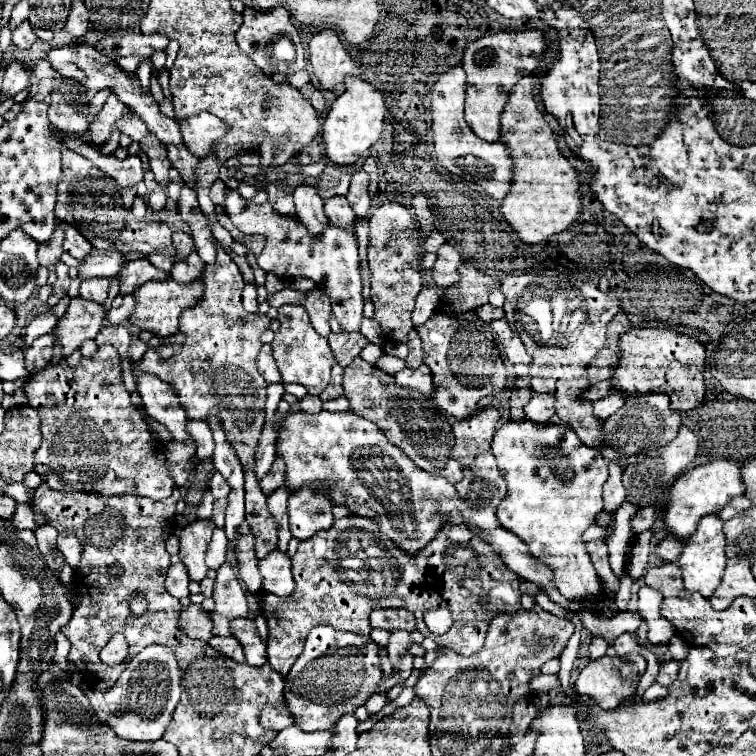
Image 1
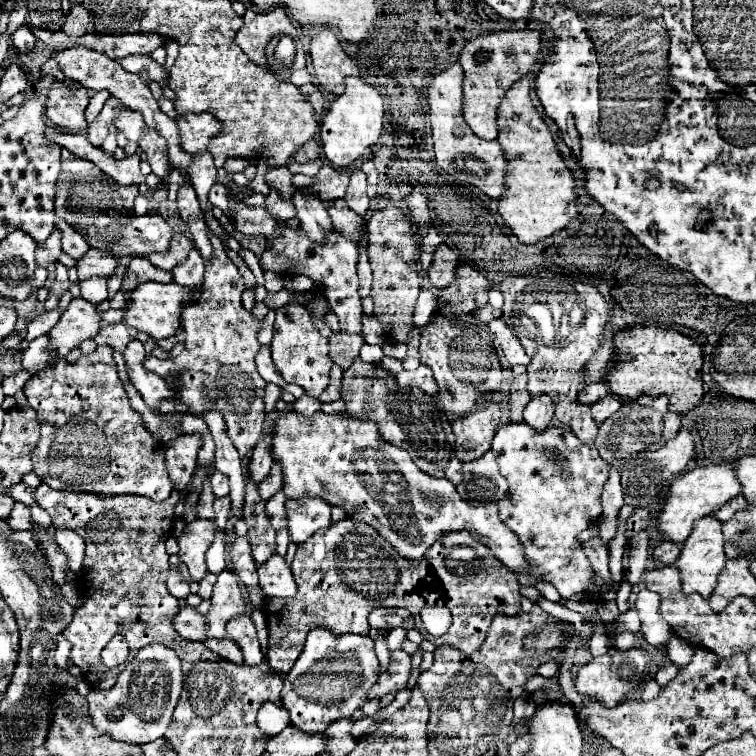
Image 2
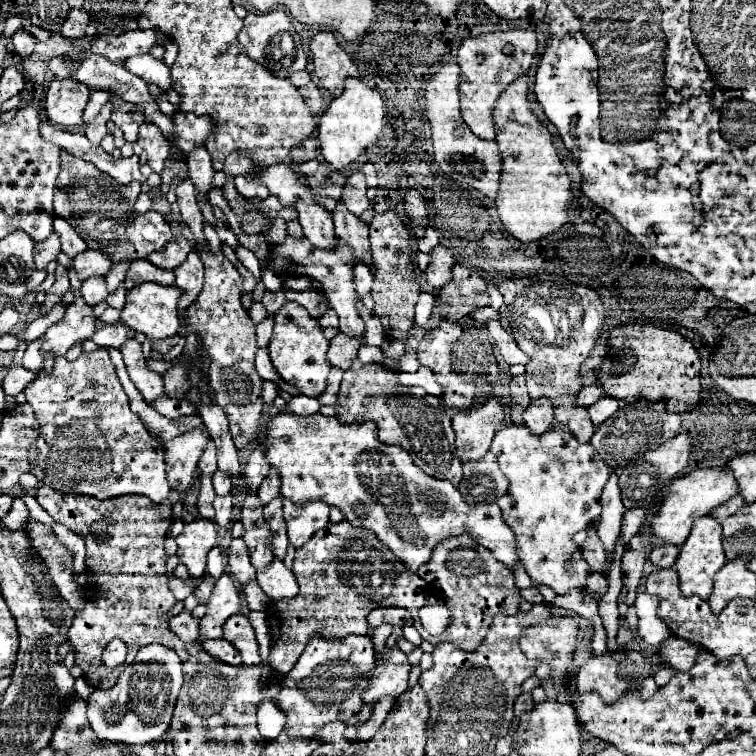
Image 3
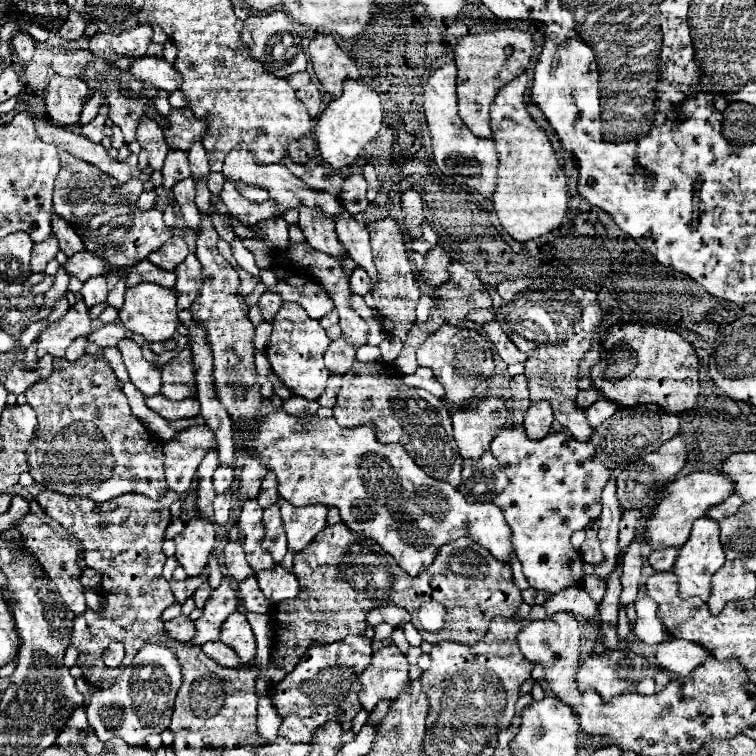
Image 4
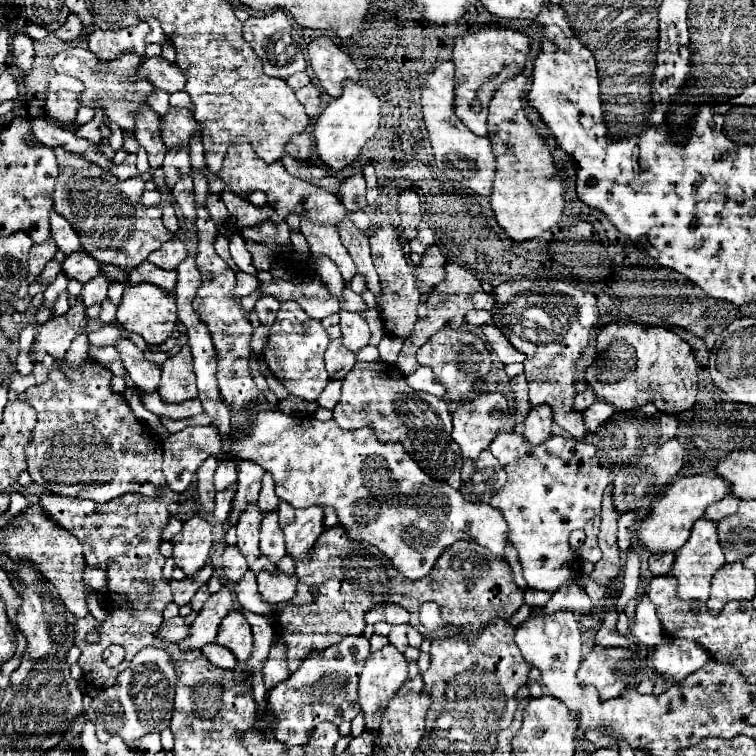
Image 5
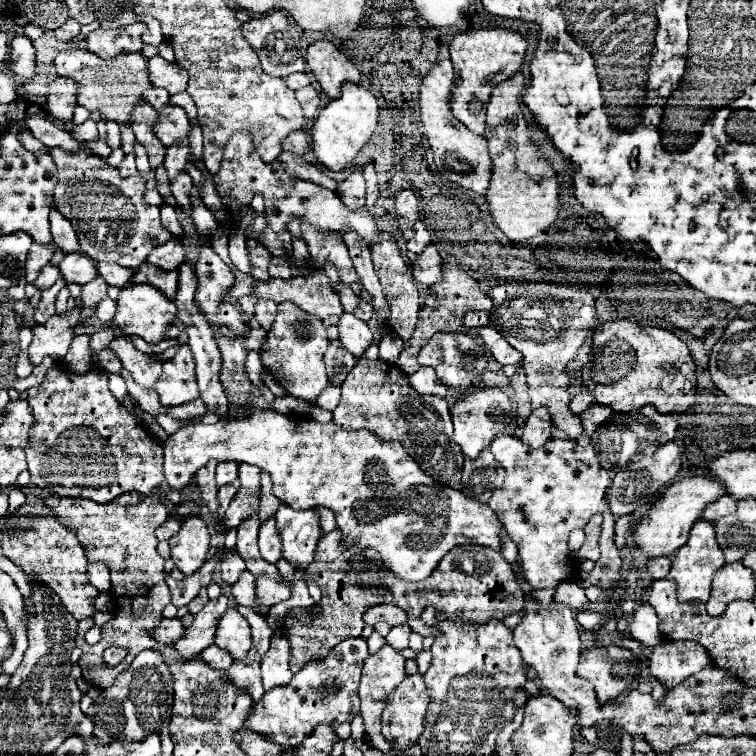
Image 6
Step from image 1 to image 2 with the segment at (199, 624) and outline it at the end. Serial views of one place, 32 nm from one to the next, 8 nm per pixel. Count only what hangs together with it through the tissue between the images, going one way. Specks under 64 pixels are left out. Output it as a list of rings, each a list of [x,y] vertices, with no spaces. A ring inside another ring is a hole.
[[[184,606],[174,618],[174,628],[186,640],[206,640],[208,638],[208,622],[206,616],[198,612],[194,606]]]

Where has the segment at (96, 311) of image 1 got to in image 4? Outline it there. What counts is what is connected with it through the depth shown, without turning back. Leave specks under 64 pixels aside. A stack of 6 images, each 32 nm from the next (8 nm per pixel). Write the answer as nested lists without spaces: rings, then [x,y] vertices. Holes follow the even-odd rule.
[[[82,298],[76,300],[74,306],[68,308],[66,316],[62,316],[58,322],[50,324],[38,338],[38,356],[52,354],[56,358],[62,358],[66,348],[80,336],[90,336],[92,332],[92,318],[90,308],[84,304]]]

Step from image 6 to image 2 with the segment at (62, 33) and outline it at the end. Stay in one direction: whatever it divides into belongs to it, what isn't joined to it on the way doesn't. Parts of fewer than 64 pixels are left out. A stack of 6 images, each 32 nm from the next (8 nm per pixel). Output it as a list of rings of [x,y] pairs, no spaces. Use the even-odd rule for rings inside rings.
[[[72,4],[72,10],[70,10],[62,30],[70,36],[84,36],[86,28],[88,28],[88,22],[90,22],[88,10],[82,4]]]

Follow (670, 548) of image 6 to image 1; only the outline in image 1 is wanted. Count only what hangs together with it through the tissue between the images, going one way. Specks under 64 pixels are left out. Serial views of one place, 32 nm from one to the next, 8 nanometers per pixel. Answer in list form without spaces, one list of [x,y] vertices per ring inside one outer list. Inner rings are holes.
[[[718,458],[710,464],[696,466],[692,470],[686,470],[678,480],[674,482],[670,490],[670,500],[666,506],[664,522],[666,530],[680,540],[686,540],[696,530],[696,524],[706,514],[718,514],[720,508],[724,508],[730,500],[744,494],[744,482],[740,480],[740,468],[742,462],[734,458]]]

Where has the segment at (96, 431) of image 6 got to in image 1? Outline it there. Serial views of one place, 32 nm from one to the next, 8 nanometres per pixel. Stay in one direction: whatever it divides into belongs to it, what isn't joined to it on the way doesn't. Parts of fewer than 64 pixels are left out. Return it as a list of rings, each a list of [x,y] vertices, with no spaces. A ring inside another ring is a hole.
[[[102,344],[92,358],[82,358],[82,366],[70,368],[64,360],[38,370],[24,384],[28,404],[38,410],[42,420],[42,444],[34,454],[34,470],[54,490],[78,490],[112,494],[136,494],[152,500],[164,500],[172,494],[174,482],[160,466],[160,450],[154,448],[154,436],[140,416],[138,408],[130,402],[130,392],[122,382],[122,360],[112,344]]]

